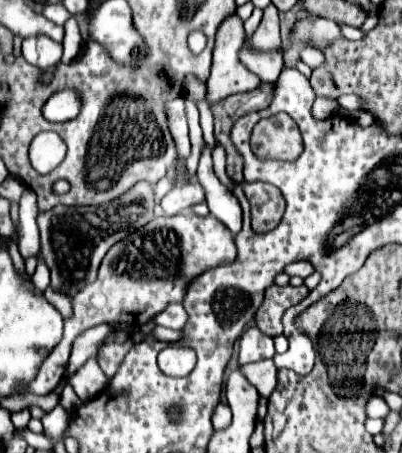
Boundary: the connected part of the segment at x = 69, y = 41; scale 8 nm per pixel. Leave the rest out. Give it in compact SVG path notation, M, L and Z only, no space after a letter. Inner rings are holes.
M69 18L69 22L65 22L65 38L63 38L63 62L71 62L73 58L79 56L83 46L83 38L81 38L81 30L75 18Z

